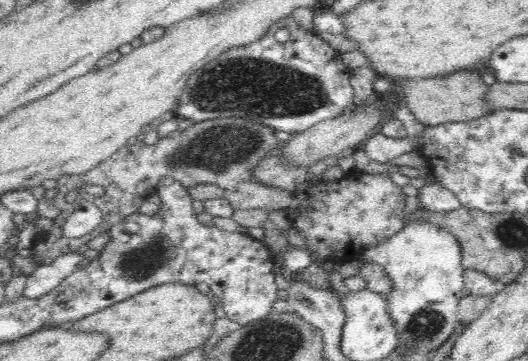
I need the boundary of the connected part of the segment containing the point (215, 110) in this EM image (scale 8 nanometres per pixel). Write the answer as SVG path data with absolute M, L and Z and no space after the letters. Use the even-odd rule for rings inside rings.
M291 16L285 17L269 27L269 31L259 41L253 41L245 47L231 47L190 75L176 102L175 116L189 118L194 123L215 118L240 117L269 126L275 131L301 133L316 123L333 119L351 108L355 90L350 84L350 71L341 61L340 53L317 33L303 30ZM281 27L287 27L290 31L290 38L284 43L275 40L273 36Z

